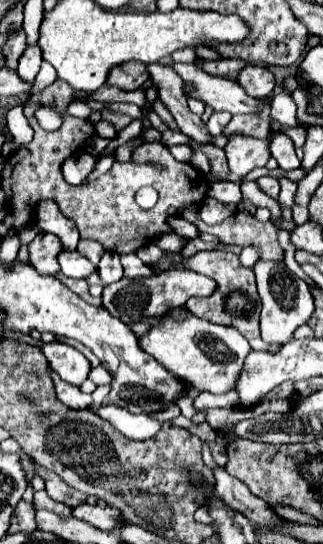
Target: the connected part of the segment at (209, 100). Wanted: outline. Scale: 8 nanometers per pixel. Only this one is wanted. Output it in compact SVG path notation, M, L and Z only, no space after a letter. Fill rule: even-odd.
M174 63L172 69L184 81L194 83L194 91L190 93L190 97L204 101L214 111L228 111L232 115L236 115L236 113L260 113L260 109L268 103L268 97L266 99L248 97L246 91L236 81L230 81L224 77L212 77L194 65Z

